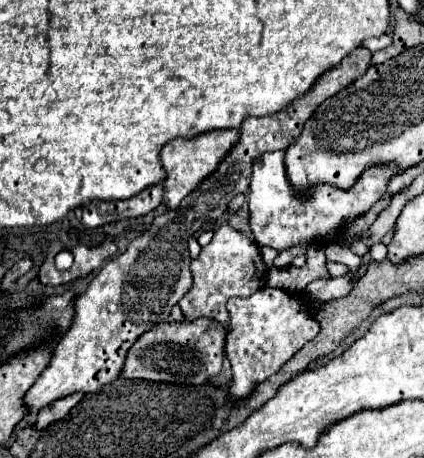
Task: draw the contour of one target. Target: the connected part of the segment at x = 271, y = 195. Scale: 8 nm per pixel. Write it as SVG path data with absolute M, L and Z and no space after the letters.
M283 150L267 152L255 160L251 174L249 224L253 236L257 244L271 246L275 250L283 250L299 242L309 242L313 238L317 238L319 242L335 242L341 228L347 228L347 224L351 224L357 216L365 214L385 194L385 184L395 174L395 166L375 166L369 168L363 178L347 192L333 186L315 186L311 198L301 200L293 192L285 176Z

